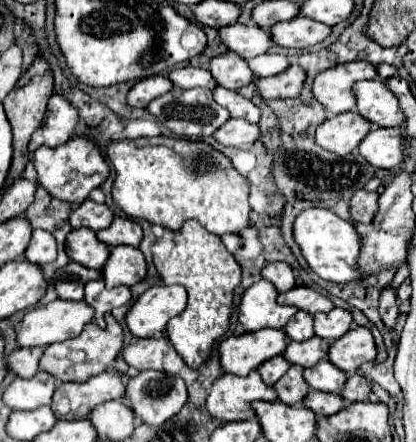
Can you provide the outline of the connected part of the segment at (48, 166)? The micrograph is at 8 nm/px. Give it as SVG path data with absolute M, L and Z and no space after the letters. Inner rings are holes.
M70 138L66 144L50 150L50 148L38 148L32 156L32 164L36 170L36 182L58 200L64 200L68 204L82 204L88 194L98 188L110 174L110 166L106 164L104 156L100 154L98 146L88 138Z

